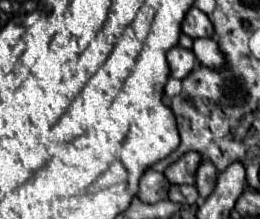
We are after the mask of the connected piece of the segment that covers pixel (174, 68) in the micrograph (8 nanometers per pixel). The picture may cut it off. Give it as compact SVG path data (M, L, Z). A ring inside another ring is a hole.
M175 45L167 53L167 61L169 61L169 67L171 67L171 77L175 77L175 79L187 77L193 71L193 67L197 65L197 59L195 59L193 51L183 49L181 45Z

